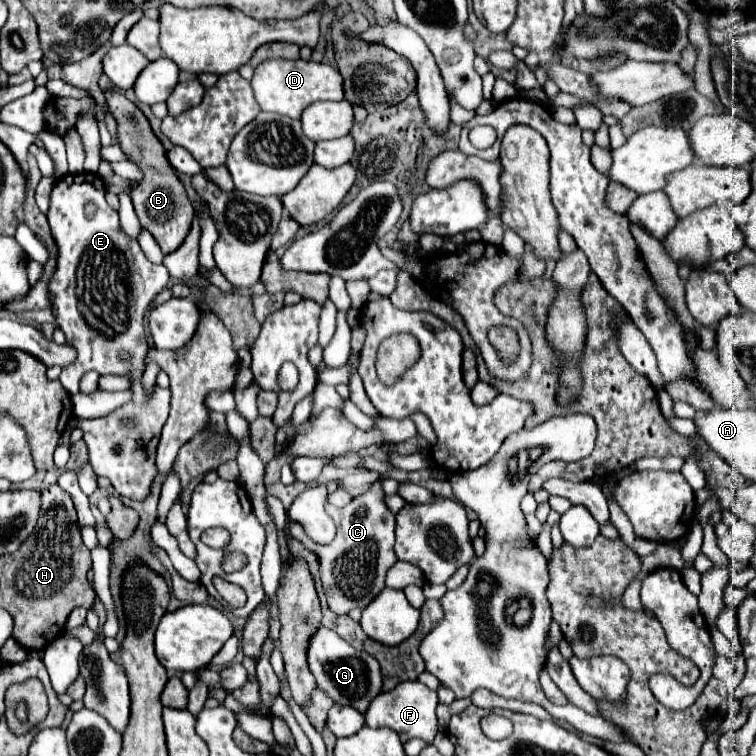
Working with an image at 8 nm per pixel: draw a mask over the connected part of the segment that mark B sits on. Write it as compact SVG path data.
M106 90L104 94L106 94L106 102L110 106L110 112L118 120L118 144L120 144L120 148L144 172L144 180L142 182L134 182L132 192L130 192L130 198L132 198L134 208L136 208L136 216L138 216L142 228L148 230L154 236L154 240L158 242L162 252L170 254L176 248L180 248L182 240L190 232L190 224L194 220L194 206L186 198L182 182L178 180L178 176L174 174L172 166L168 164L162 144L152 134L150 124L148 124L146 116L138 110L138 106L132 104L130 100L126 100L116 90Z

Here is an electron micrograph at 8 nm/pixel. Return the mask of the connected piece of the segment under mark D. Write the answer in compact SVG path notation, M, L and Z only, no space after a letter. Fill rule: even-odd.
M266 60L258 64L252 76L254 96L264 112L276 112L288 118L300 118L302 110L318 100L342 100L342 76L328 64L318 64L312 60Z

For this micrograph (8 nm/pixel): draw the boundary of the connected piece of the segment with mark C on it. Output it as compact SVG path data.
M376 480L368 492L354 496L346 508L334 508L332 504L326 504L326 514L336 524L336 536L330 544L318 544L310 540L300 522L290 526L290 534L318 554L322 584L330 608L336 614L348 614L352 608L366 608L384 590L386 572L398 562L398 558L394 556L396 514L392 514L386 506L382 480Z

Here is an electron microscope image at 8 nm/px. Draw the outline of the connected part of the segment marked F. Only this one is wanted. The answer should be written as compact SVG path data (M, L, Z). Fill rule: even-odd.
M418 680L402 682L394 690L382 692L372 700L372 704L366 712L366 724L370 728L394 730L400 736L402 744L412 740L412 738L420 738L426 744L432 744L434 736L438 732L438 728L436 728L436 706L438 706L438 698L436 698L434 690L430 690L428 686L424 686Z

